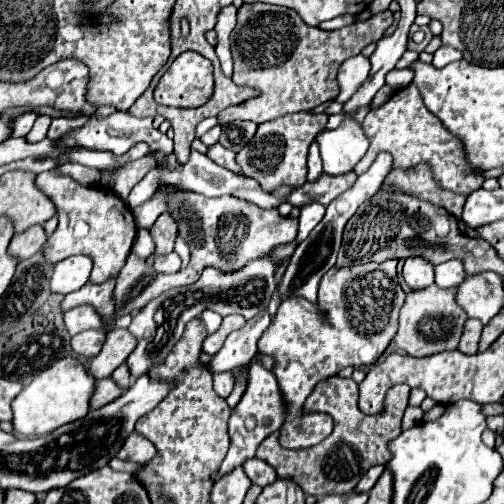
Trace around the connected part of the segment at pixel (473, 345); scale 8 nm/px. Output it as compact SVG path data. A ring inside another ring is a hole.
M467 320L463 336L461 336L461 342L459 342L459 352L473 354L473 350L477 350L481 332L483 332L483 324L479 320Z

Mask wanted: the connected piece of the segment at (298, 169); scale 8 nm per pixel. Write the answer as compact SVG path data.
M297 112L259 124L253 140L237 154L237 164L241 166L245 176L261 184L263 192L273 192L279 186L301 188L307 178L307 150L315 136L325 128L325 124L327 114L311 112Z

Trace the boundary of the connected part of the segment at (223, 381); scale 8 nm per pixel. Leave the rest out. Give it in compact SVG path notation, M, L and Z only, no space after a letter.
M223 372L223 374L215 374L213 376L213 386L215 386L215 392L223 398L227 398L233 390L233 376L229 372Z

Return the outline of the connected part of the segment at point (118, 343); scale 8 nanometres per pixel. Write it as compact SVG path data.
M123 328L111 330L107 334L103 350L99 352L99 356L95 356L91 360L91 366L89 366L89 372L95 380L109 378L113 374L113 370L127 360L129 352L135 350L135 336L129 336L129 334L131 332L127 332Z

